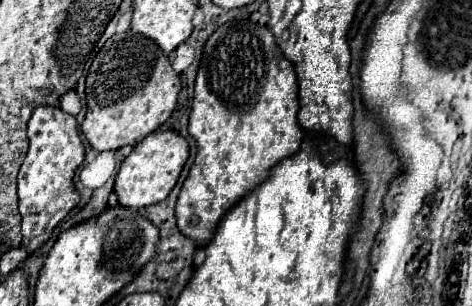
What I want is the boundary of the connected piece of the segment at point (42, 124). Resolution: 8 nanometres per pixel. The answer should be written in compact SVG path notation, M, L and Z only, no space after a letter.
M35 107L27 123L29 151L21 165L17 177L19 193L19 213L23 217L21 225L21 249L33 253L49 239L51 231L67 217L67 213L79 203L79 193L73 187L73 173L85 159L83 141L79 137L79 127L73 115L65 113L61 107Z

